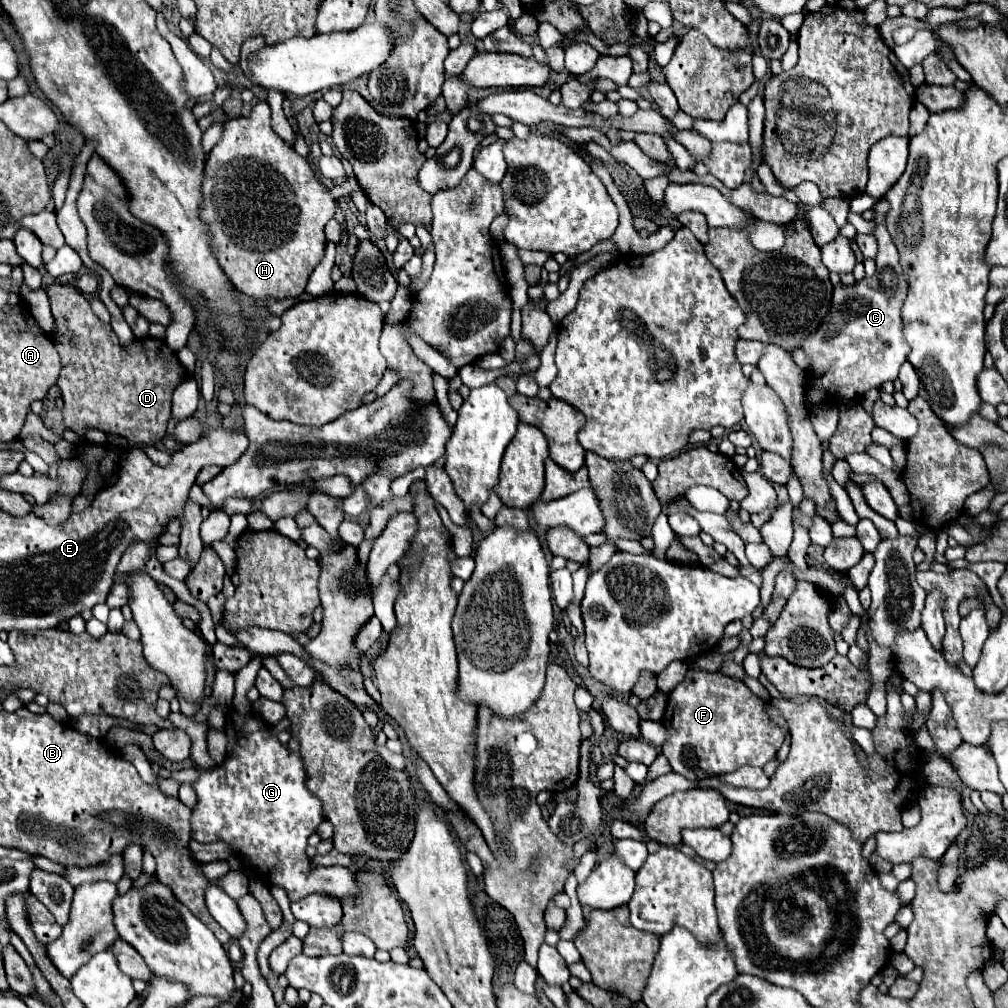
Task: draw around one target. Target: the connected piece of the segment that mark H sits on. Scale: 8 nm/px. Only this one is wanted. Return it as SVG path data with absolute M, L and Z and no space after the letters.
M265 101L257 103L251 109L249 117L235 117L229 119L225 123L225 131L221 141L211 149L209 157L207 157L207 165L205 165L205 179L203 179L203 197L205 197L205 207L201 211L201 219L209 225L209 231L213 233L213 243L217 243L217 259L219 265L223 267L223 271L229 275L229 281L235 285L235 289L239 289L241 293L253 297L253 299L267 299L267 297L275 297L275 299L285 299L285 297L299 297L305 291L305 285L309 281L309 275L313 273L313 269L319 265L319 261L325 255L325 225L327 221L335 215L335 201L338 197L349 196L354 190L360 189L357 180L347 179L342 185L334 186L332 189L327 189L315 175L315 171L311 169L309 159L301 157L291 145L287 145L281 137L275 135L275 131L271 129L271 109Z

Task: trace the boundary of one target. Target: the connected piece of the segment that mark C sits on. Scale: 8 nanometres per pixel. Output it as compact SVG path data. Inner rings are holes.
M879 199L873 205L873 235L857 235L855 241L863 253L863 259L875 259L877 271L869 279L865 277L853 287L835 287L831 311L821 329L803 341L803 351L811 357L811 385L823 387L827 395L843 399L859 399L867 389L881 387L885 381L895 381L901 363L907 359L909 347L903 339L901 307L907 297L905 273L899 265L899 253L891 243L885 229L885 215L889 203ZM879 245L879 253L875 257Z

